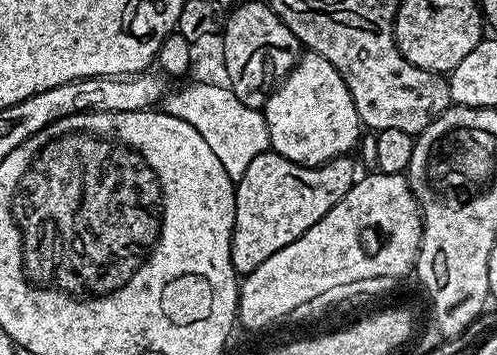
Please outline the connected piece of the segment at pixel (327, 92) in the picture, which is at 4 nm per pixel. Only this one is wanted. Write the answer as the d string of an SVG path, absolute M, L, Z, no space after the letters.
M309 51L299 56L294 70L271 92L264 112L270 149L301 165L323 165L337 157L353 154L358 136L364 133L356 103L352 103L352 95L336 67L318 53Z

